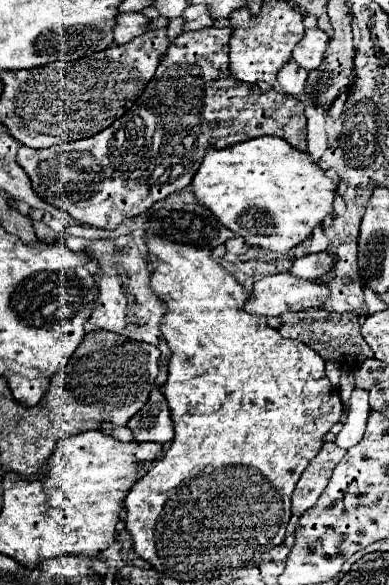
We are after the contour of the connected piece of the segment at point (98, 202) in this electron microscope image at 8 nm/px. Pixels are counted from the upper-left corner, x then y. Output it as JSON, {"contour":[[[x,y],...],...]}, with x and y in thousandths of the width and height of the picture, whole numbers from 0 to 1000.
{"contour":[[[555,44],[463,58],[437,72],[427,99],[411,106],[396,133],[380,140],[355,174],[344,174],[344,181],[288,215],[237,236],[144,246],[118,256],[51,250],[46,280],[77,301],[93,332],[108,342],[170,359],[190,376],[211,383],[293,393],[319,373],[365,366],[396,345],[483,318],[535,250],[571,253],[632,236],[699,229],[730,236],[740,246],[751,246],[751,253],[787,260],[787,198],[776,174],[756,174],[756,168],[735,168],[735,161],[715,161],[710,154],[674,161],[653,147],[596,133],[586,120],[581,126],[560,123],[560,113],[550,120],[545,106],[586,106],[586,68],[591,48]]]}

